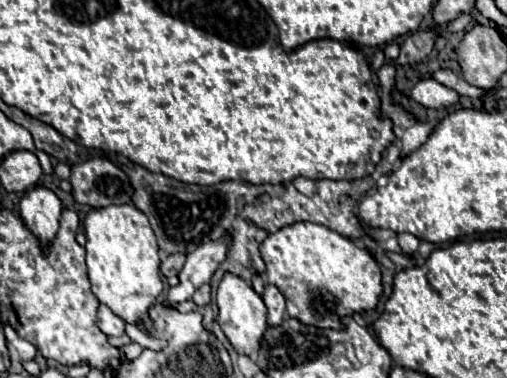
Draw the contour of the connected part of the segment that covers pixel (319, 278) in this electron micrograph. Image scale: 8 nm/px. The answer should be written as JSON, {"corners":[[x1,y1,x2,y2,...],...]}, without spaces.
{"corners":[[295,222,289,226,279,228,275,234,269,234,261,246,261,256,265,260,265,274,269,282,273,282,285,296,287,300,287,314,295,316,303,324,317,326,317,328,343,328,341,318,351,316,355,312,363,310,373,310,379,302,379,296,383,292,381,286,381,270,373,256,365,250,355,246,349,238,329,230,323,224,313,224,313,222]]}

